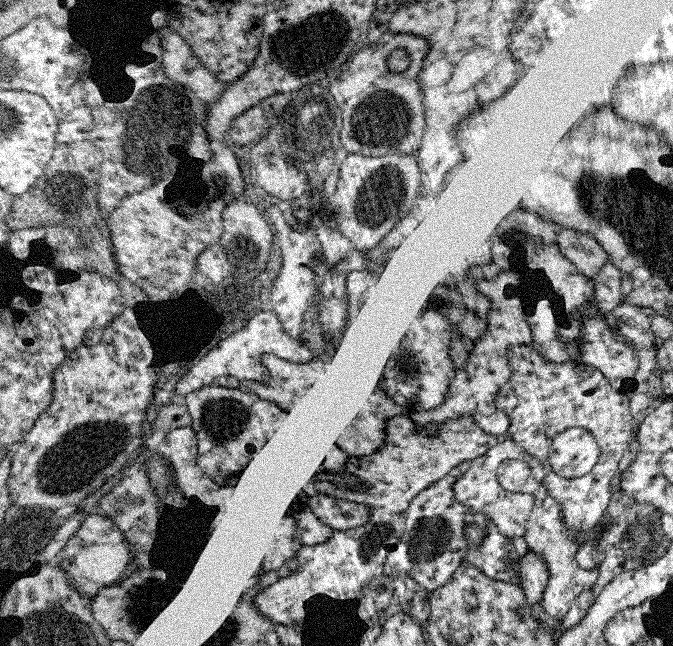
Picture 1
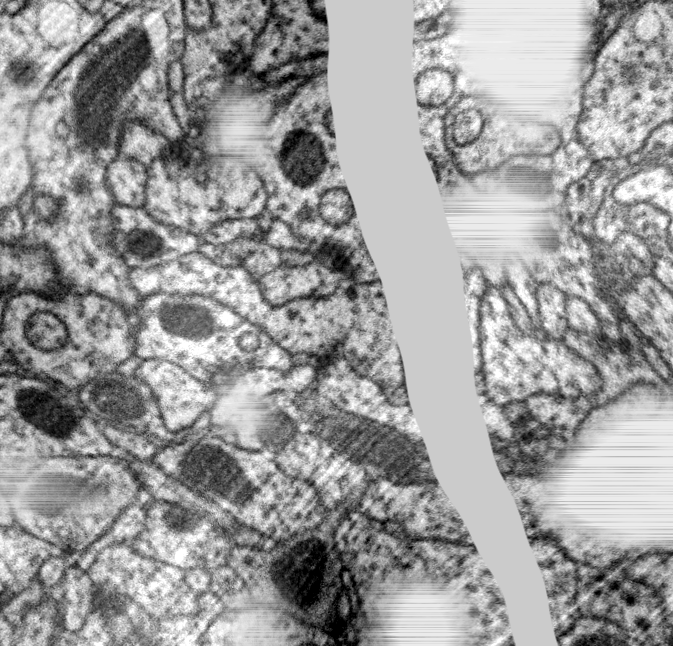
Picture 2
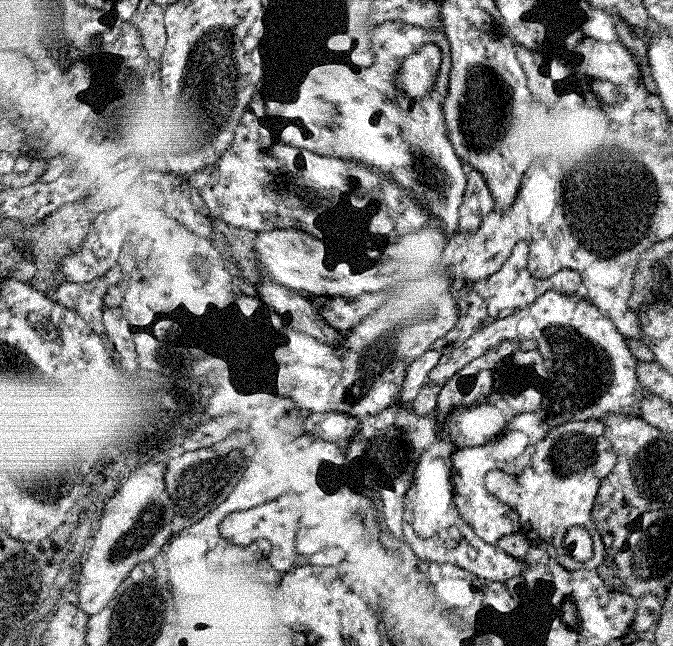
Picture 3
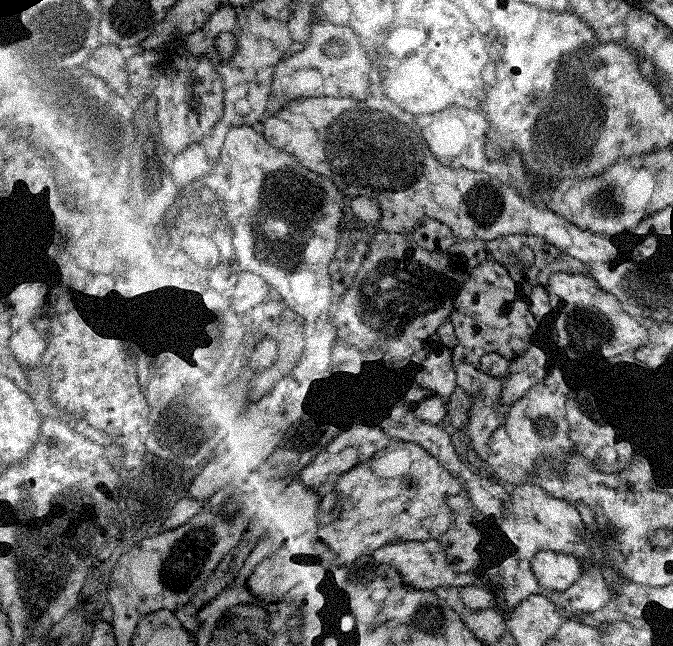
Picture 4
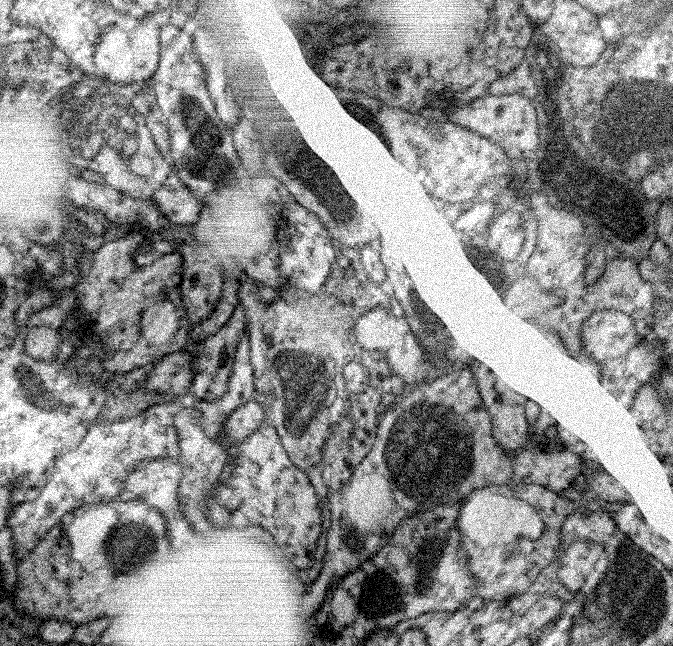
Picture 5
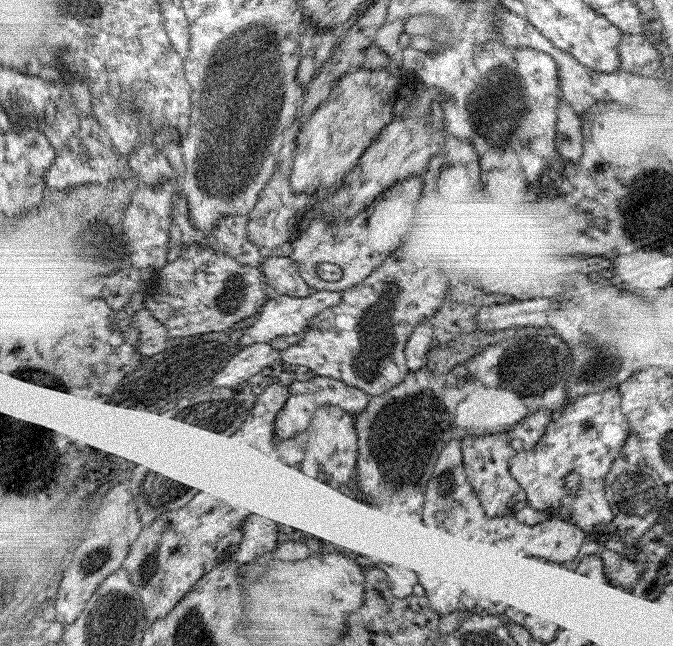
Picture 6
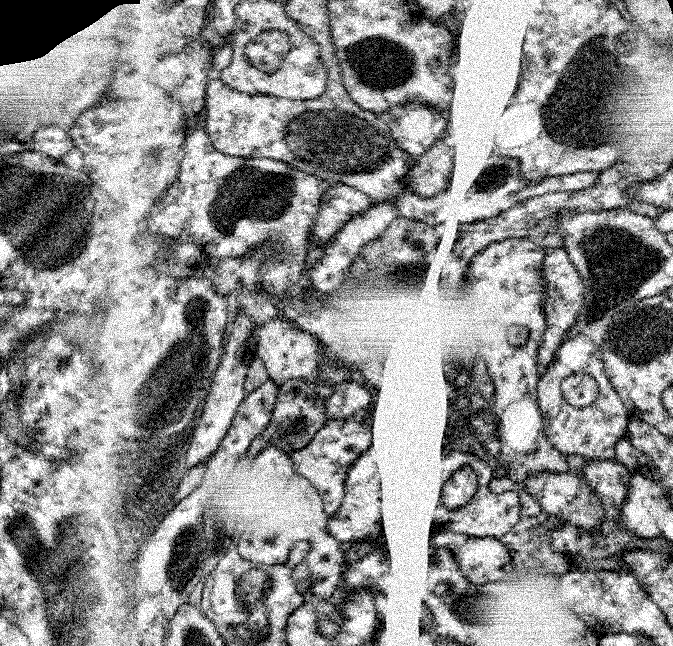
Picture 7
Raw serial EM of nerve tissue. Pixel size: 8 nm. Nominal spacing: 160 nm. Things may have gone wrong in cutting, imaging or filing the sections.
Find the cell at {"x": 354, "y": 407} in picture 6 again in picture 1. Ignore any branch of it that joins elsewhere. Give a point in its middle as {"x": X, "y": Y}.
{"x": 232, "y": 424}

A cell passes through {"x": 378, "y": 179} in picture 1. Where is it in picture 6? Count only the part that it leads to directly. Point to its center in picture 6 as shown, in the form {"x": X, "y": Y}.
{"x": 359, "y": 246}

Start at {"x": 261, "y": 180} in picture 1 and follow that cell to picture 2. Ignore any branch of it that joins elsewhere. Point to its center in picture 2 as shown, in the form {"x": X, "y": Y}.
{"x": 181, "y": 397}

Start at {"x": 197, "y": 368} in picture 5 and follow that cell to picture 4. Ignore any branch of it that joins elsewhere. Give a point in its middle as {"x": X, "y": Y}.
{"x": 438, "y": 372}

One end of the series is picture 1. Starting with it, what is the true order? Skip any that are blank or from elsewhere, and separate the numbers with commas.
1, 2, 6, 3, 7, 4, 5

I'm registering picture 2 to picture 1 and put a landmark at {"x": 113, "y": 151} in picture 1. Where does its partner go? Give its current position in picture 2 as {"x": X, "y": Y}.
{"x": 233, "y": 548}

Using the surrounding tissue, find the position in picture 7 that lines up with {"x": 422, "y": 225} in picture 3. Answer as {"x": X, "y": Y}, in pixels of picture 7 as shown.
{"x": 338, "y": 178}

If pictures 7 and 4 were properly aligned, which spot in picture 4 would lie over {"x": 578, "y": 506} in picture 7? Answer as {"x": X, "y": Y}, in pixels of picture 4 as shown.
{"x": 517, "y": 534}

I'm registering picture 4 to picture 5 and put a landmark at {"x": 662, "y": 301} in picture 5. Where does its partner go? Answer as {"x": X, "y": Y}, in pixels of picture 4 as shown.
{"x": 190, "y": 18}

